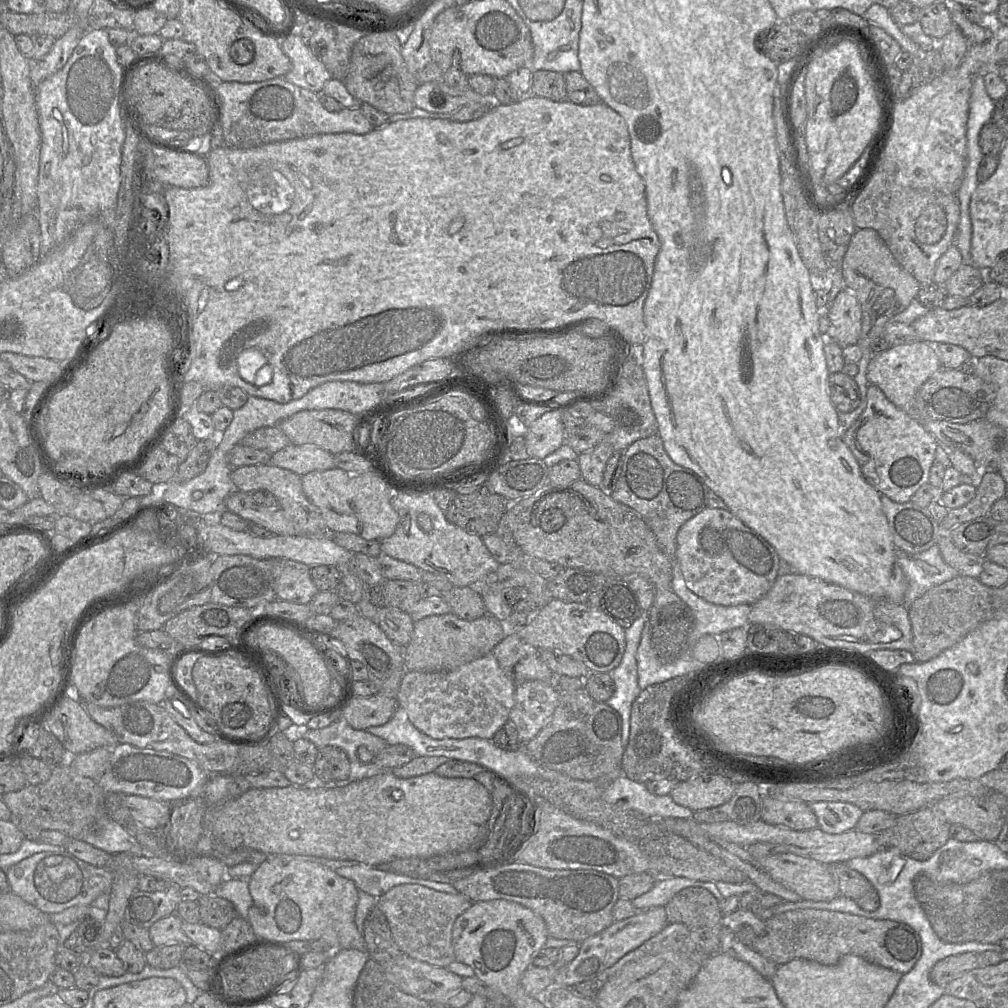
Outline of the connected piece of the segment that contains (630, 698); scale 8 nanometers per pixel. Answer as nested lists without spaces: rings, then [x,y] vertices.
[[[642,611],[641,616],[625,629],[625,650],[620,664],[608,674],[614,682],[614,693],[605,702],[621,717],[621,741],[625,748],[630,736],[631,706],[642,691],[638,686],[636,654],[640,644],[647,613]]]

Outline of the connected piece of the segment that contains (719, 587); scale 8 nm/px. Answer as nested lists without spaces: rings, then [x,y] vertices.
[[[704,508],[680,527],[676,537],[675,562],[680,567],[686,587],[698,597],[716,605],[755,603],[774,584],[779,560],[775,549],[763,537],[725,509]]]

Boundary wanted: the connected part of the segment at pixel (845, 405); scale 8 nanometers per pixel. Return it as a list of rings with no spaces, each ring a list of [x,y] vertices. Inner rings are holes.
[[[843,372],[829,373],[830,399],[837,412],[849,412],[858,407],[860,391],[855,380]]]

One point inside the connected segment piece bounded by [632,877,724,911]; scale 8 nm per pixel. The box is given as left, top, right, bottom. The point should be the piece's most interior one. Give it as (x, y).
(665, 889)

